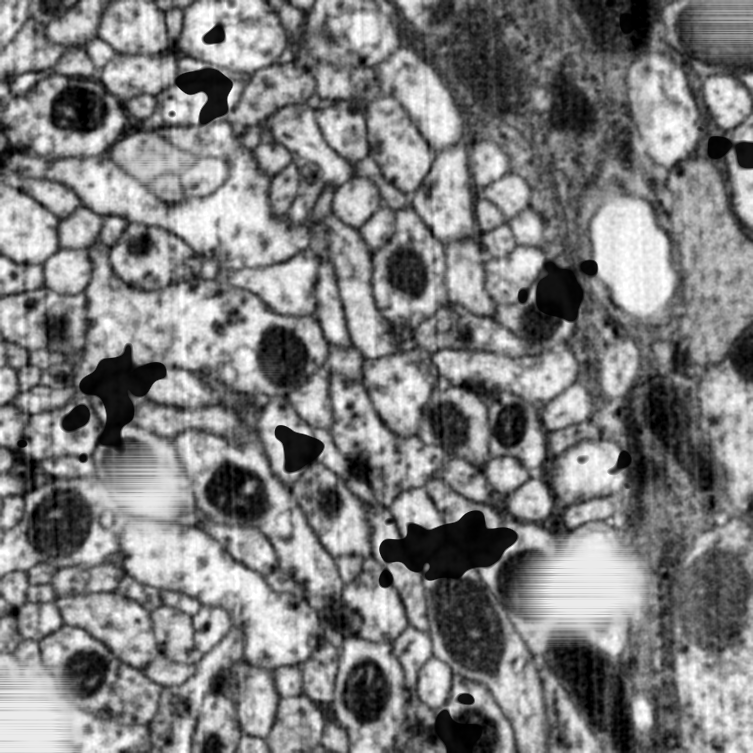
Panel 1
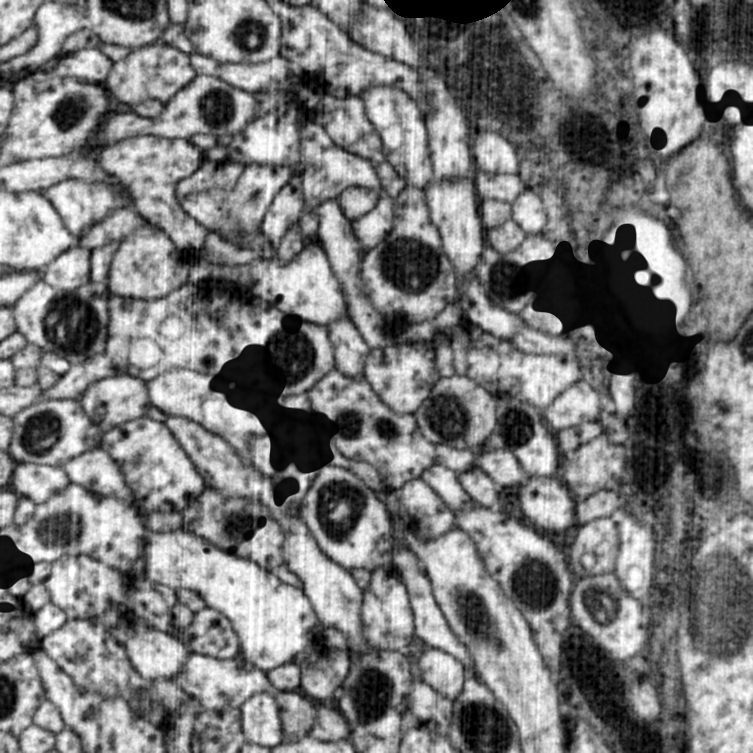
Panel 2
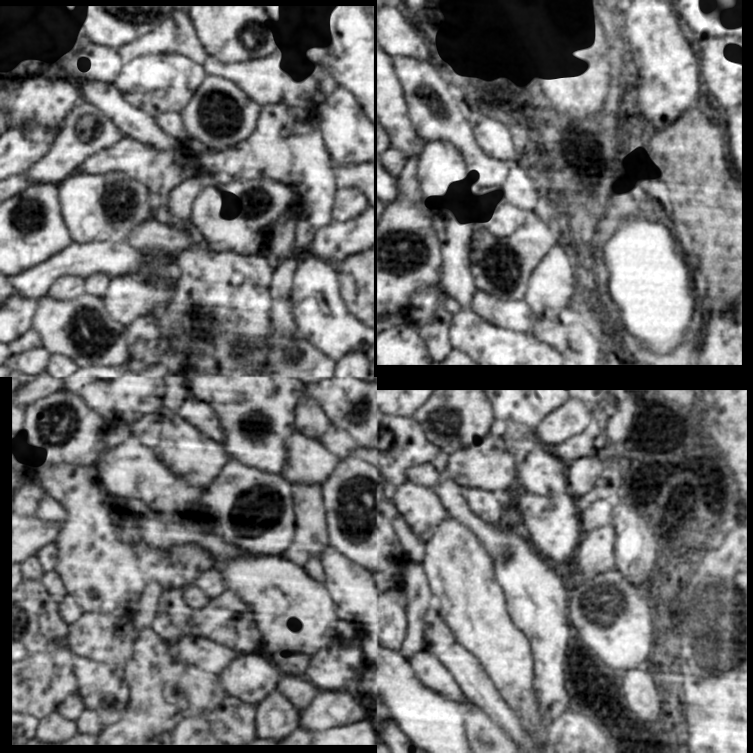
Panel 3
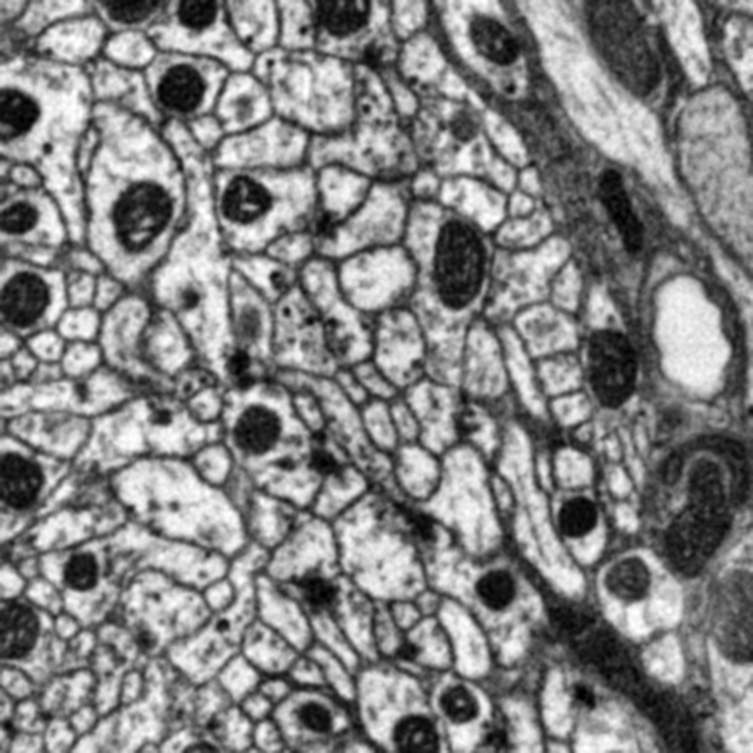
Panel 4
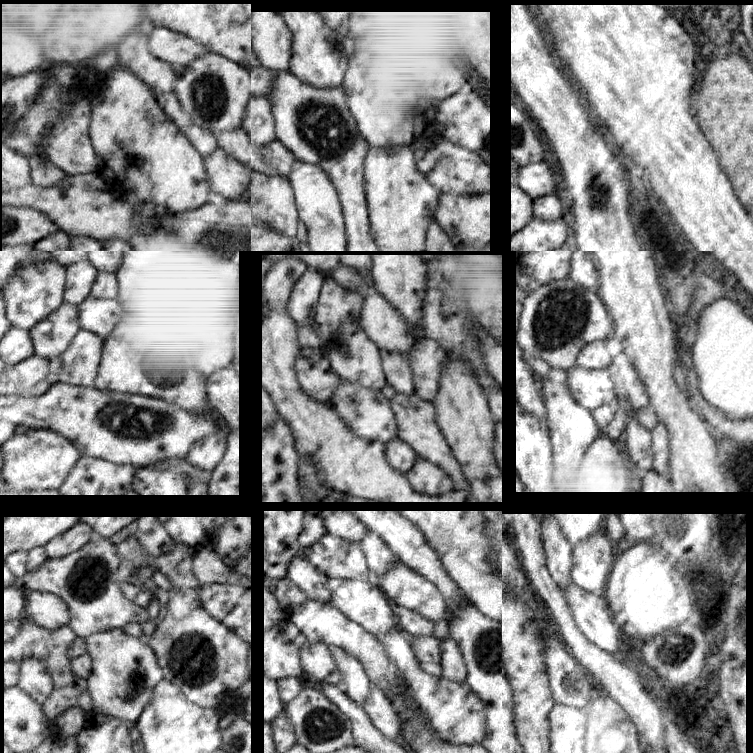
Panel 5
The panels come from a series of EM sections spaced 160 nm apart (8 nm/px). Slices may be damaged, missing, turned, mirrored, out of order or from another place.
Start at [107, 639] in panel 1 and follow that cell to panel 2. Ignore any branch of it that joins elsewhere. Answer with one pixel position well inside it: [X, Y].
[155, 654]

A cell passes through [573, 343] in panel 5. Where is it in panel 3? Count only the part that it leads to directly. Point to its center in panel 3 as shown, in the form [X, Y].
[518, 316]

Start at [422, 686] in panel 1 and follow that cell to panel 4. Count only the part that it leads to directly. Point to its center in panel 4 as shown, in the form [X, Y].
[426, 642]

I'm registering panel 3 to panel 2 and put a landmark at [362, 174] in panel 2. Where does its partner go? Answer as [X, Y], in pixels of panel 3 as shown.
[359, 179]

